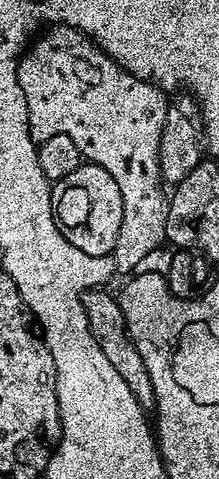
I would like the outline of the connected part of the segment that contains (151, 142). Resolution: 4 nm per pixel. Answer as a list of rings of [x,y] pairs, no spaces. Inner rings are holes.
[[[58,24],[44,29],[20,58],[19,83],[25,92],[29,132],[34,142],[38,144],[58,134],[69,136],[90,165],[105,168],[105,172],[117,180],[117,188],[121,188],[123,219],[113,257],[116,271],[123,276],[130,275],[147,253],[160,249],[167,242],[165,220],[169,198],[165,190],[163,194],[165,186],[159,177],[159,145],[167,119],[168,95],[158,86],[121,68],[121,64],[114,62],[89,35],[72,26]]]

